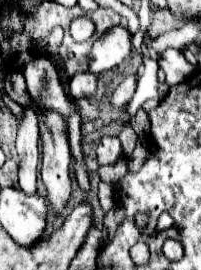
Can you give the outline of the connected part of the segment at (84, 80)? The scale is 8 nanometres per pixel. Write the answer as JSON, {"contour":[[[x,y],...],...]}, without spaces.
{"contour":[[[76,72],[69,83],[70,93],[75,99],[94,95],[97,91],[97,75]]]}

